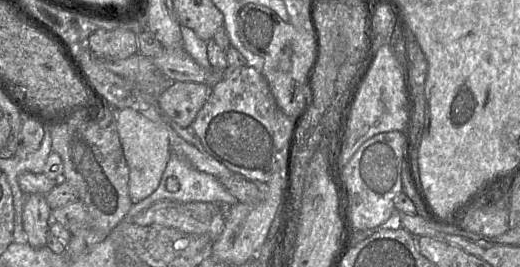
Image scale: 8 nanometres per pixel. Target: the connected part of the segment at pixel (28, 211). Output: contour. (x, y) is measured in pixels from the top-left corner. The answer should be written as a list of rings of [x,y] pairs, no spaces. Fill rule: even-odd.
[[[34,193],[27,196],[23,209],[23,227],[28,243],[33,248],[47,245],[47,232],[53,221],[51,212],[44,194]]]

